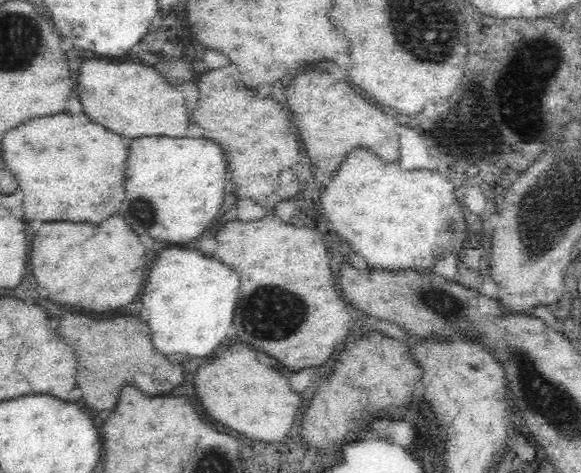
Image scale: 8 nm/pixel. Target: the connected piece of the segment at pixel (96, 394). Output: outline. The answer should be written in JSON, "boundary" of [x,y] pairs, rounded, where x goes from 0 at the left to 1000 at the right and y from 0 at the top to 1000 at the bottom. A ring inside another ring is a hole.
{"boundary":[[[110,660],[100,681],[100,706],[131,744],[134,795],[148,799],[148,808],[134,808],[134,816],[141,820],[145,846],[155,863],[193,867],[207,820],[217,812],[234,816],[255,837],[272,837],[289,833],[296,816],[306,816],[313,808],[313,774],[293,765],[282,748],[265,740],[255,689],[244,672],[234,668],[155,672],[141,664]]]}

